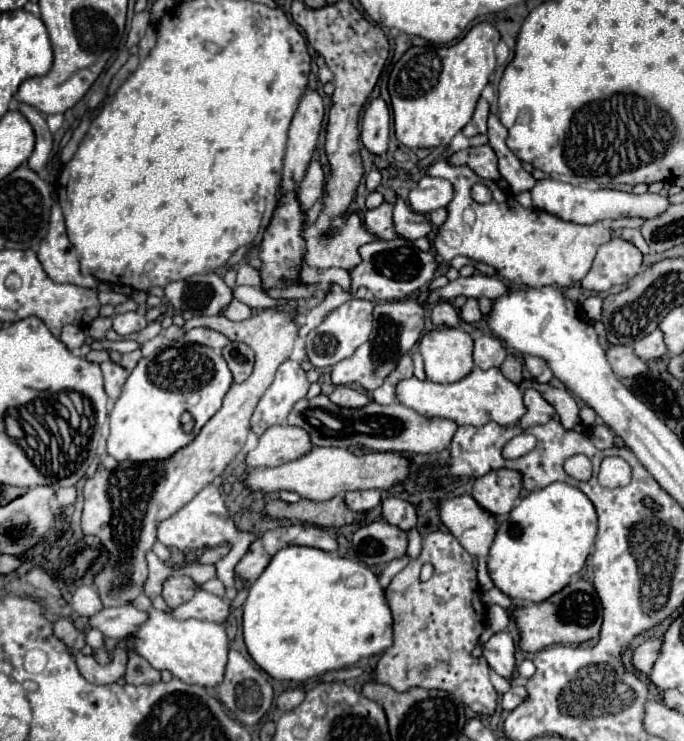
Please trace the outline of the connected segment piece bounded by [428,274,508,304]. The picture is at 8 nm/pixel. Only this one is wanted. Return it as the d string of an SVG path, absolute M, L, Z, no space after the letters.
M472 274L468 278L460 276L458 280L448 282L444 288L430 292L428 302L436 304L440 300L452 300L460 294L464 294L466 298L488 296L490 300L496 300L498 296L502 296L502 292L506 292L506 288L508 286L498 276L486 276L486 274Z

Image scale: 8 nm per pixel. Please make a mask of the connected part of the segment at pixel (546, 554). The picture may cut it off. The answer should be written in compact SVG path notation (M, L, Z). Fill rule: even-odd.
M554 482L544 490L530 492L526 498L522 498L522 502L516 508L512 508L508 520L500 524L488 556L490 578L494 580L494 586L500 588L512 600L524 600L524 602L548 600L550 596L554 596L554 592L560 592L576 572L582 570L594 544L594 536L596 536L596 510L590 498L566 482Z

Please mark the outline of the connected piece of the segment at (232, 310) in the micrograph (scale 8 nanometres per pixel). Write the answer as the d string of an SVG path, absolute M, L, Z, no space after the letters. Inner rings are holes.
M232 300L230 306L224 310L224 316L230 318L230 320L248 320L252 316L252 310L246 304L242 304L238 300Z

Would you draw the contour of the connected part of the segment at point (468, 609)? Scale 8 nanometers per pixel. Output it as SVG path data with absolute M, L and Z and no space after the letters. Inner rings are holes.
M432 532L422 540L422 552L418 558L410 560L408 566L398 572L390 586L386 588L386 600L390 604L392 616L394 616L394 644L380 656L376 668L374 668L374 680L392 686L396 692L406 692L414 686L420 688L438 688L446 690L462 704L472 708L478 716L492 716L496 710L498 694L490 682L490 666L486 664L486 658L474 658L472 650L476 646L478 636L484 630L484 604L480 600L480 588L476 580L476 568L478 560L468 554L460 542L450 532ZM422 564L434 564L434 576L426 582L420 580L420 568Z

